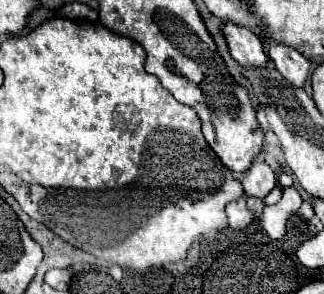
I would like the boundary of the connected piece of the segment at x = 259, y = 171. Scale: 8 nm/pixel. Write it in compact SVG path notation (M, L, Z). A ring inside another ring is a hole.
M255 157L251 167L239 179L245 197L259 197L263 199L275 187L275 173L263 161L263 157Z

